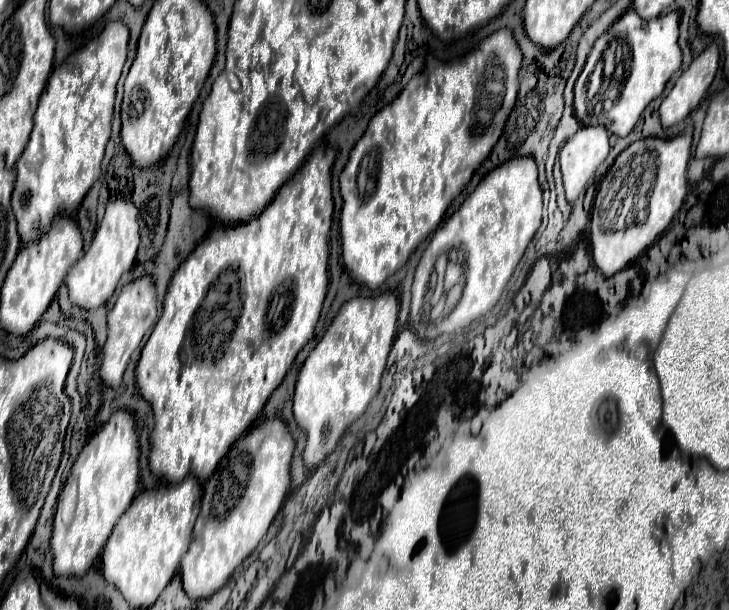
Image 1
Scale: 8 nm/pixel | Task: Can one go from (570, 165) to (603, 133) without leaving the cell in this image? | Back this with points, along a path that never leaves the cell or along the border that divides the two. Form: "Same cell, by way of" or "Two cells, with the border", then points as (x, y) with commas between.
Same cell, by way of (590, 153)

